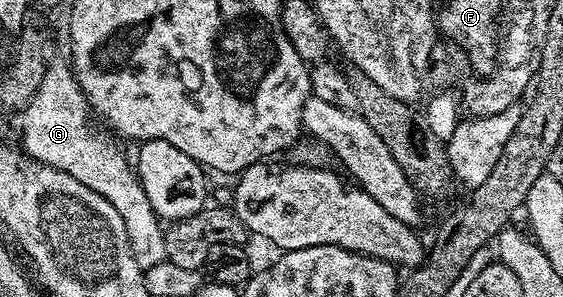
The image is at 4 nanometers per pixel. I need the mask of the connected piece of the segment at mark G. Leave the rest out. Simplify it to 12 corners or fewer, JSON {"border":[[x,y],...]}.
{"border":[[66,58],[32,99],[31,150],[121,213],[140,267],[167,261],[136,168],[91,124]]}

